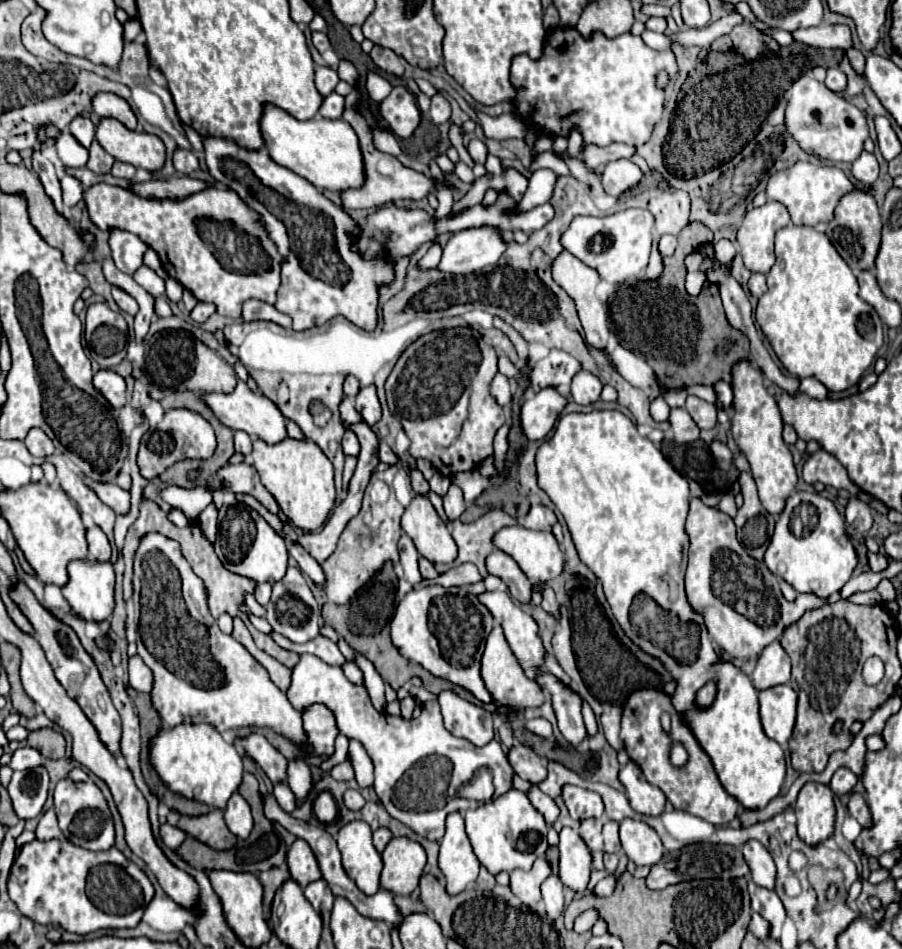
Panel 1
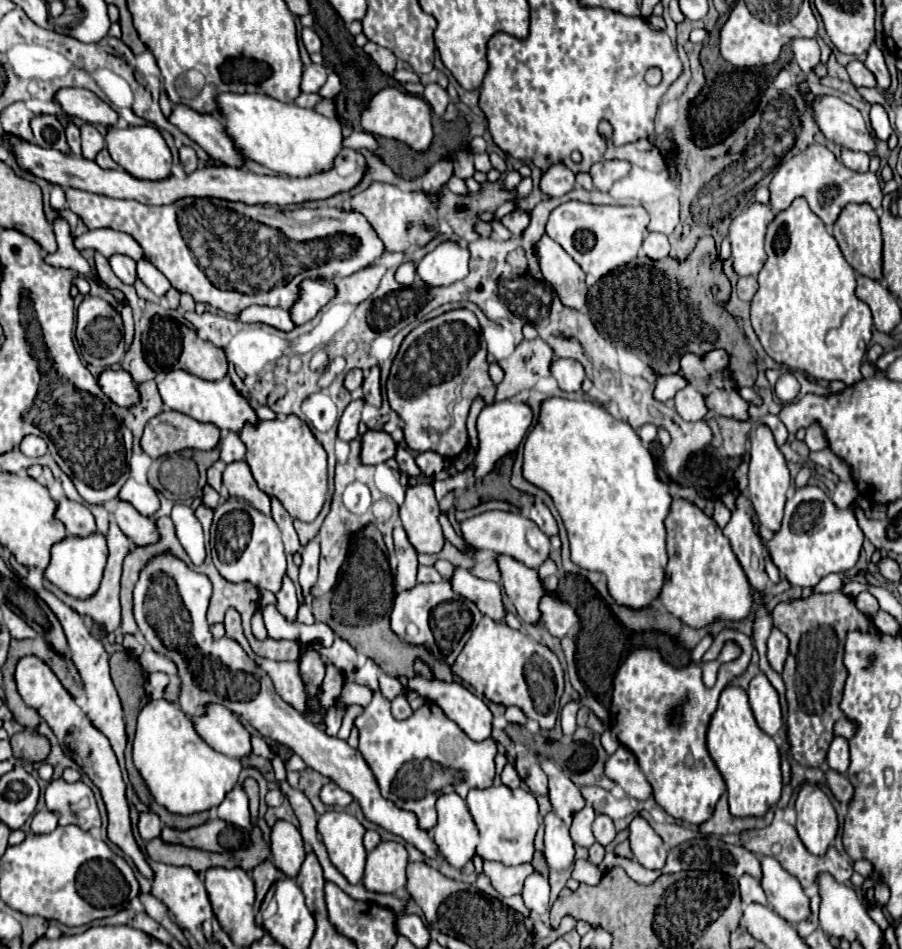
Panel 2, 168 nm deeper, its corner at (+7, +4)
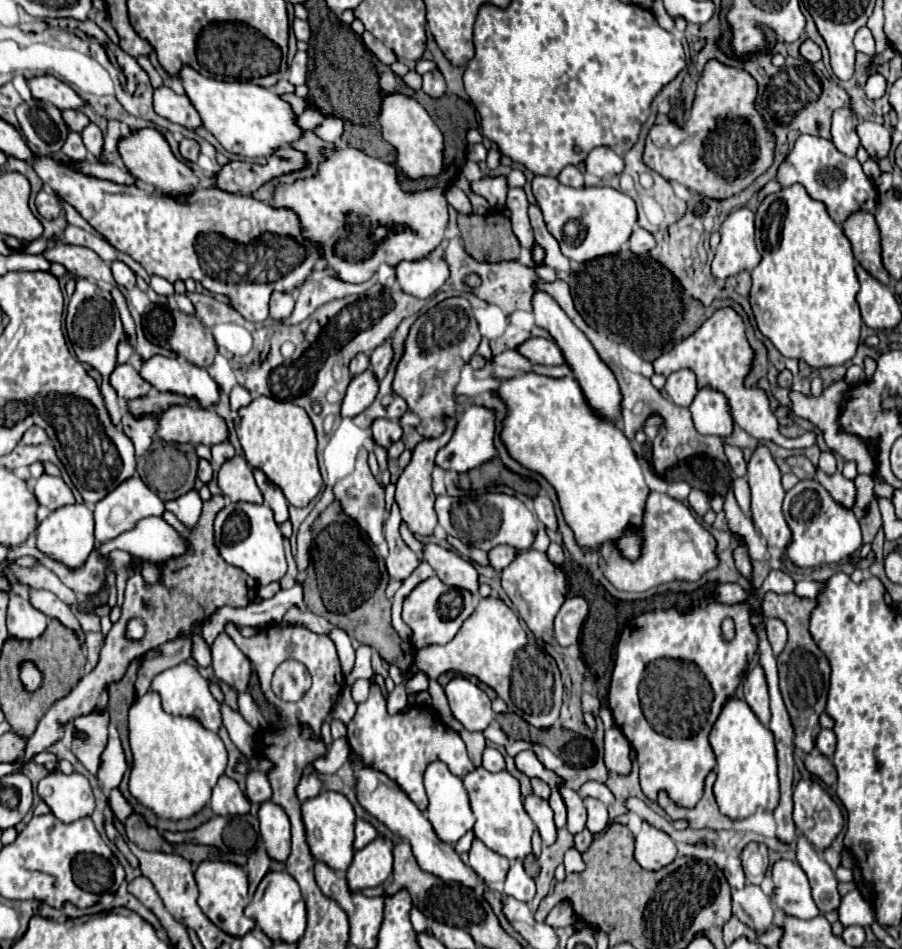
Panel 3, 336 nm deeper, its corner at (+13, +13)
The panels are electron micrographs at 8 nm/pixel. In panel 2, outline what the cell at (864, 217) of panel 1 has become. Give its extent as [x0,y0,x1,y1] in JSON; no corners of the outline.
[832,205,882,279]

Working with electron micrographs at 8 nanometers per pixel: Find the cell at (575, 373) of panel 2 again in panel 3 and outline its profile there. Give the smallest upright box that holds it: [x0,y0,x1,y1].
[520,338,566,366]

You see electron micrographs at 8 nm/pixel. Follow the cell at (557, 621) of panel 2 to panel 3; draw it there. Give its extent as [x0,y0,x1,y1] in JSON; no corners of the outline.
[554,596,588,646]

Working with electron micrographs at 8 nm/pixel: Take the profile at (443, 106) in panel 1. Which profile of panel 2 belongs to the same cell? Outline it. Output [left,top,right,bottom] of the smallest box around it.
[424,83,448,117]

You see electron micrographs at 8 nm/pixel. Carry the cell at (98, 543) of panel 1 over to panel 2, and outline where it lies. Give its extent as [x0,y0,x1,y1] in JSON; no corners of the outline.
[56,497,96,535]

